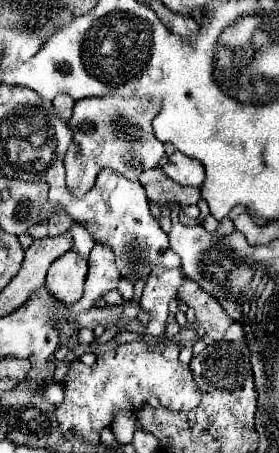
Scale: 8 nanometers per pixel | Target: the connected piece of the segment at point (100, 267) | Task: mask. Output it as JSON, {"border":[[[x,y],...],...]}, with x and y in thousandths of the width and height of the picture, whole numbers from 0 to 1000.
{"border":[[[341,536],[333,554],[319,563],[319,607],[305,620],[305,651],[276,669],[219,678],[219,682],[233,682],[240,691],[262,691],[262,695],[283,695],[290,687],[326,682],[384,642],[419,634],[427,616],[434,616],[434,607],[412,589],[405,554],[369,536]]]}

